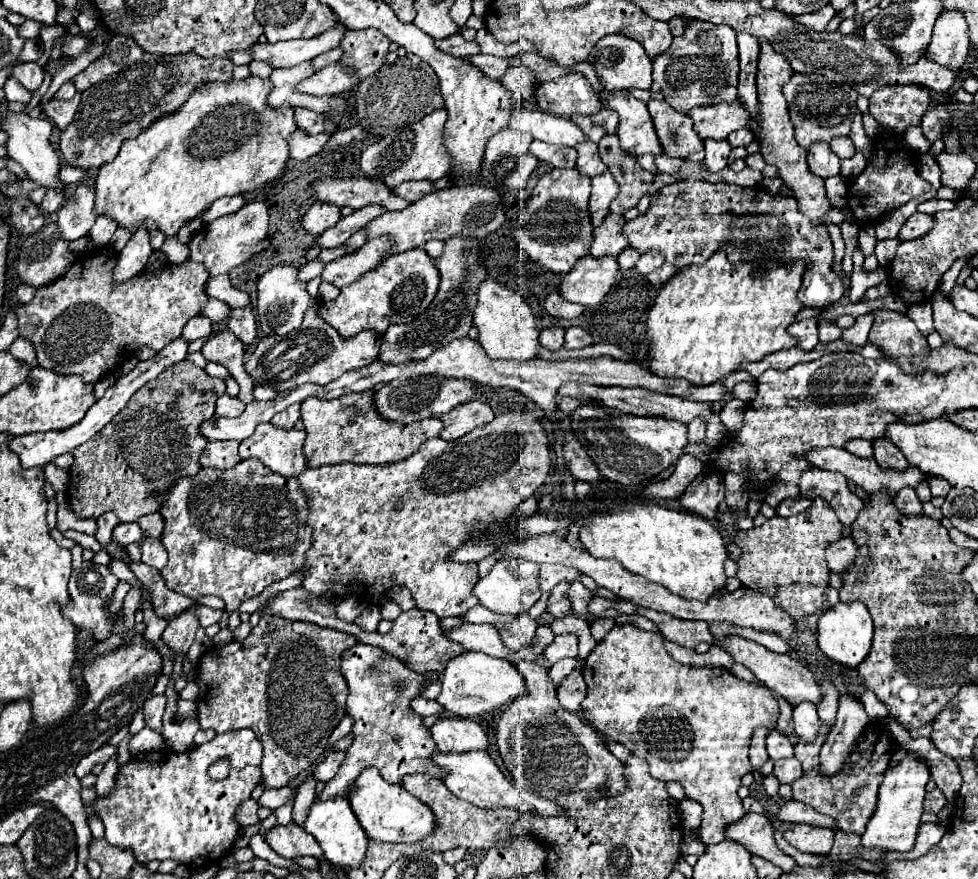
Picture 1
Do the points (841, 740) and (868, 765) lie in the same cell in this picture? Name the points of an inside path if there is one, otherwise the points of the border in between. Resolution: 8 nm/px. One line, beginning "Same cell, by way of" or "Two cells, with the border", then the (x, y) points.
Two cells, with the border (855, 750), (855, 747), (857, 745), (857, 738), (863, 735), (863, 732), (866, 730), (866, 727), (870, 724), (871, 721)

